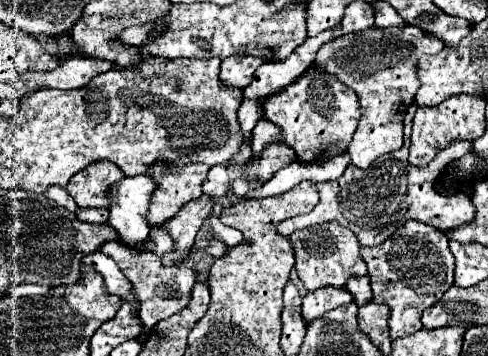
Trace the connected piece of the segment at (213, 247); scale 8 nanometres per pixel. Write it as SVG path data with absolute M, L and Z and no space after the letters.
M210 239L210 241L206 241L202 249L204 249L208 255L212 255L212 257L222 257L222 255L228 253L228 247L226 247L222 241L218 241L218 239Z

